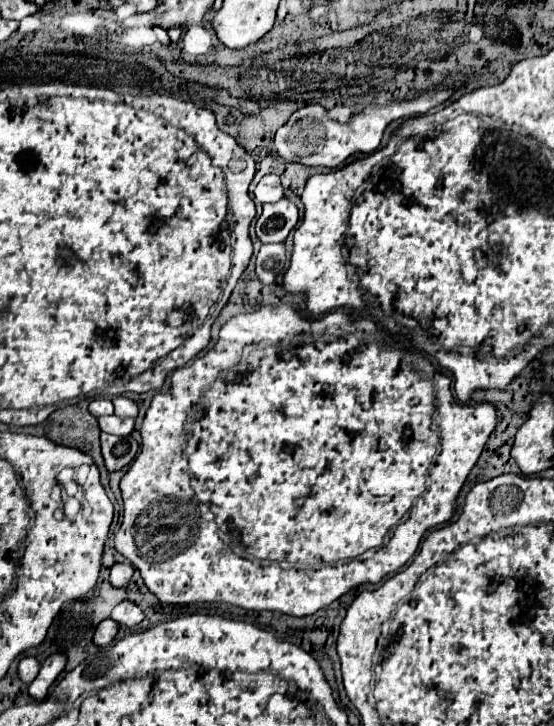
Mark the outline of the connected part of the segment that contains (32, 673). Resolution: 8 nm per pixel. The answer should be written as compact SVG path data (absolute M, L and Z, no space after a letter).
M26 656L20 660L20 666L18 666L18 676L22 682L30 684L36 676L38 676L38 670L40 670L40 662L34 658L34 656Z

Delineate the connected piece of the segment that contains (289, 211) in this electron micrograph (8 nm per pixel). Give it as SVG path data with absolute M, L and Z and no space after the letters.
M282 198L274 204L264 204L256 220L256 236L262 242L284 242L290 230L298 224L298 208Z

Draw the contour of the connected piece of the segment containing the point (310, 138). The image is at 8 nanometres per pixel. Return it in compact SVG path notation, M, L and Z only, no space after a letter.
M442 88L442 90L434 90L434 92L424 92L408 104L394 102L388 108L366 106L358 116L352 116L346 124L330 120L322 106L304 106L300 110L296 110L282 128L278 128L278 132L274 136L274 144L276 144L278 154L288 162L336 168L352 154L358 154L358 152L372 154L380 146L382 134L392 120L410 116L410 114L426 114L430 108L434 108L434 106L442 104L446 98L450 98L450 94L452 94L450 88Z

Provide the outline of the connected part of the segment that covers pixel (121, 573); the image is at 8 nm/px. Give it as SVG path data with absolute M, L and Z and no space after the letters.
M114 564L112 568L110 568L110 582L114 584L114 586L126 586L128 584L128 580L132 578L132 566L128 566L128 564Z

